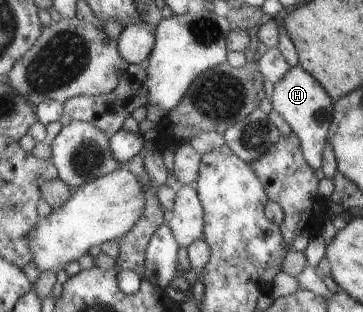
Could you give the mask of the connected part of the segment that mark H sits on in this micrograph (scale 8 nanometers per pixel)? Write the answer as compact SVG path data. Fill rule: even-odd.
M301 65L294 66L274 87L270 101L273 110L278 112L301 139L305 158L309 164L317 170L322 168L325 148L328 147L328 136L332 127L332 116L336 111L336 103L327 89L317 80L317 77L309 74Z

